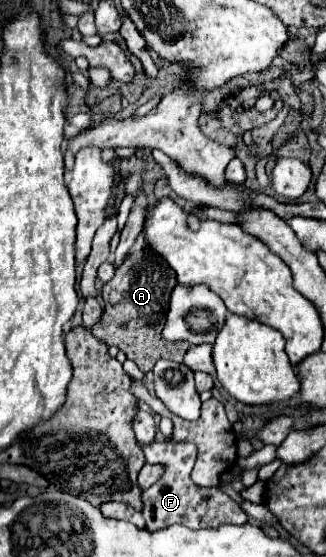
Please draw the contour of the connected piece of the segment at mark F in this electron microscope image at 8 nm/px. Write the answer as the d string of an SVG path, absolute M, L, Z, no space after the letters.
M150 441L150 443L140 443L140 449L148 463L166 465L164 477L142 493L142 501L144 501L142 515L146 519L148 531L158 531L174 523L180 523L188 529L204 529L204 527L216 529L226 523L228 525L248 523L248 515L240 509L240 505L232 497L222 493L220 487L198 487L192 483L190 471L196 461L196 449L192 449L192 445L170 443L170 441L164 441L164 443Z

